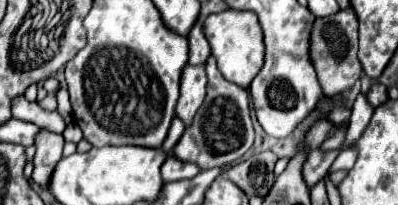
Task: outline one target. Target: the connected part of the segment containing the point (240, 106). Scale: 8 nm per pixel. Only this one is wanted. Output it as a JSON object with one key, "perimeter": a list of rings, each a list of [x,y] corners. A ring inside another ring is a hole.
{"perimeter":[[[209,57],[205,69],[209,77],[207,97],[203,105],[199,107],[193,119],[193,125],[187,127],[181,139],[177,141],[173,153],[181,161],[191,161],[191,163],[197,163],[197,167],[201,169],[207,169],[207,167],[211,169],[217,165],[239,161],[253,145],[255,131],[253,131],[251,115],[249,115],[249,99],[247,99],[245,89],[237,87],[235,83],[225,81],[221,71],[217,71],[217,63],[213,57]]]}

